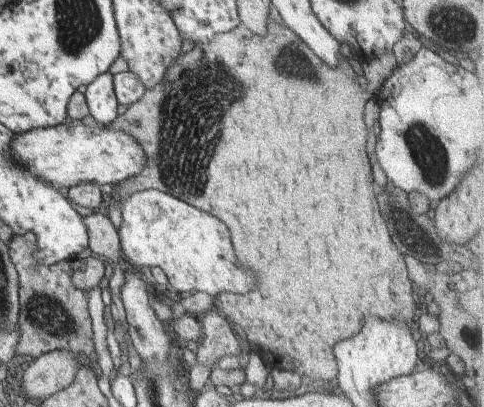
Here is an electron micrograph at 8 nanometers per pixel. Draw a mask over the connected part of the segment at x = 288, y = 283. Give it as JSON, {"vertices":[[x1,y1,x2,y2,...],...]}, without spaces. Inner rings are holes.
{"vertices":[[271,17,268,19,268,30,262,36,241,23,230,32,217,34,213,41,199,42,192,49,183,51,184,54,168,66,161,83,146,90,139,101,133,102,125,113,118,115,109,125,100,125,91,114,83,117,81,122,89,127,121,130,134,137,144,149,146,162,140,173,113,185,112,197,120,202,120,209,131,194,153,188,227,221,238,261,257,271,259,283,255,291,237,295,237,299,233,294,219,294,216,310,243,329,251,347,262,356,269,368,295,371,304,381,322,387,338,372,331,351,337,341,357,335,365,319,371,316,387,321,401,319,413,325,415,301,411,296,413,285,408,276,405,256,393,245,387,225,381,219,373,191,371,165,365,153,367,129,364,111,372,95,361,88,347,58,341,55,339,63,333,67,319,59,309,47,305,48,305,55,311,63,311,79,299,79,299,75,277,69,275,73,265,73,261,67,261,57,271,55,275,61,285,47,291,47,297,41,301,39,285,22,277,23],[259,77,261,81,271,79,275,83,265,89,261,87,259,91],[225,109,229,109,229,113,223,117,223,133,213,133,215,123],[317,113,323,113,327,119,317,117],[331,129,333,133,341,133,341,143,335,147,335,159,325,161,329,171,313,171,313,155,321,159,321,145,315,151,305,151,307,155,293,155,293,151,285,151,285,137,281,137,285,133,331,133],[303,323,311,333,309,337,299,329]]}

